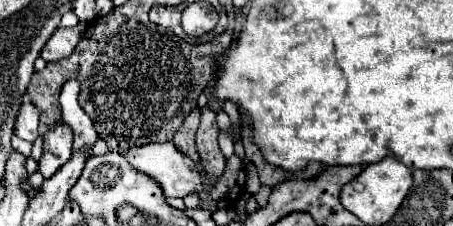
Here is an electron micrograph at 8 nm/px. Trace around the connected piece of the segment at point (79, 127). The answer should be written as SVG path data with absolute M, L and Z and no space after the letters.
M73 80L65 82L61 88L61 96L59 96L61 110L63 110L63 122L73 130L73 136L75 136L73 152L85 150L91 156L93 146L99 140L99 136L93 128L91 118L81 110L77 96L79 96L79 82L73 82Z

